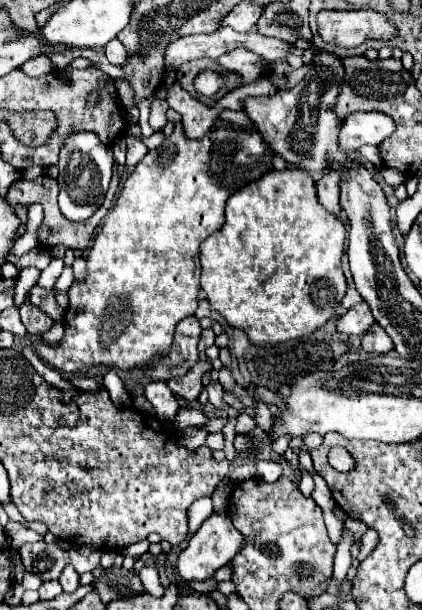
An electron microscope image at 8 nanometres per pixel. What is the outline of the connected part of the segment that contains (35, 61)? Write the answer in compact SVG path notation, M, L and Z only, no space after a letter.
M39 55L39 57L33 57L33 59L29 59L27 63L23 63L23 67L21 67L29 77L41 77L41 75L45 75L45 73L49 73L49 71L57 71L57 67L51 63L51 59L49 57L45 57L45 55Z

